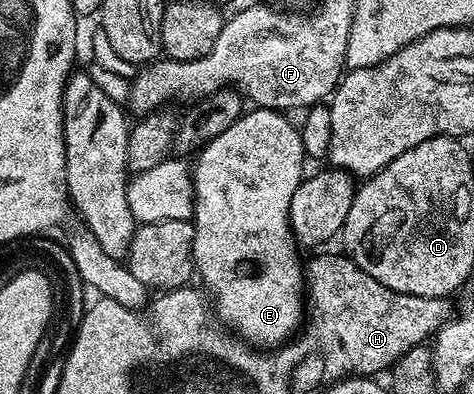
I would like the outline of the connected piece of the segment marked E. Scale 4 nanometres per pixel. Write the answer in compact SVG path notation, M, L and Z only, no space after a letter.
M251 108L243 112L231 127L226 128L225 132L212 139L203 149L198 151L196 162L193 162L194 177L194 198L195 207L193 215L193 225L195 235L193 236L193 258L195 260L195 274L197 278L207 285L206 293L210 295L213 301L213 312L219 316L224 327L227 327L234 335L243 337L252 345L259 348L276 348L282 346L300 329L301 323L305 318L305 266L301 261L299 263L300 251L297 249L297 243L291 232L291 201L293 192L297 192L299 183L305 177L303 171L303 162L305 155L301 136L296 123L291 123L286 113L277 110L265 110L262 108Z

